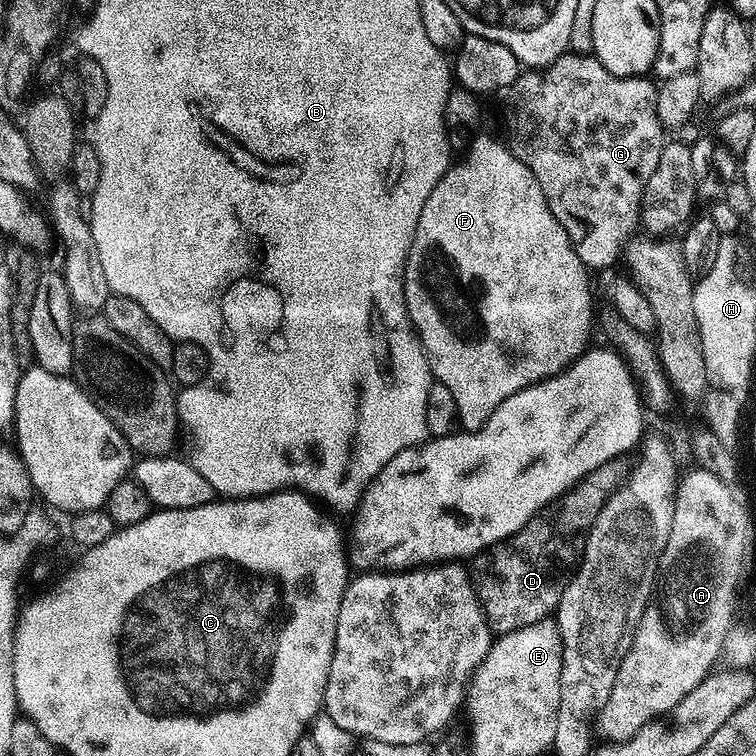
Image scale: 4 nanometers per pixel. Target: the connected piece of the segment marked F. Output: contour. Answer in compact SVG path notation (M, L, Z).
M477 134L472 137L464 156L446 170L446 174L430 190L430 198L426 198L426 206L422 206L422 218L418 218L418 230L414 230L414 242L410 246L408 261L404 267L404 301L412 327L420 338L424 353L428 355L428 367L432 369L435 383L446 386L454 403L458 405L458 424L463 431L477 432L494 410L502 406L510 394L540 380L548 380L558 376L568 368L589 347L588 339L594 332L594 308L592 312L592 288L588 285L589 269L578 258L576 247L570 242L566 230L554 218L546 198L542 194L542 186L534 178L534 174L517 156L512 153L507 143L495 140L492 136Z

